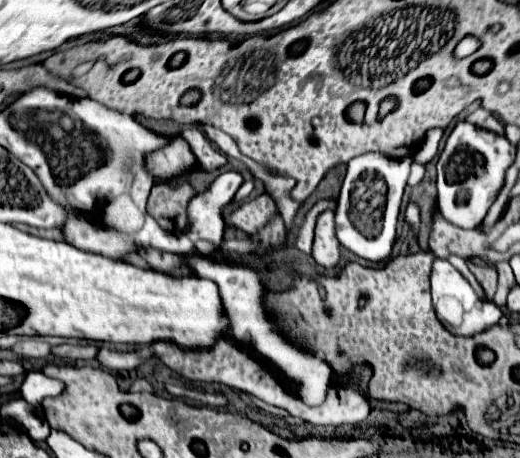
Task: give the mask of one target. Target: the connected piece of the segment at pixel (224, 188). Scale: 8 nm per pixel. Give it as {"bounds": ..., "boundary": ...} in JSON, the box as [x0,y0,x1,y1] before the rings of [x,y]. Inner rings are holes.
{"bounds":[187,173,241,245],"boundary":[[[221,173],[205,191],[197,193],[187,205],[187,237],[195,243],[199,239],[211,239],[219,245],[223,239],[223,207],[231,203],[235,191],[241,185],[241,173]]]}

